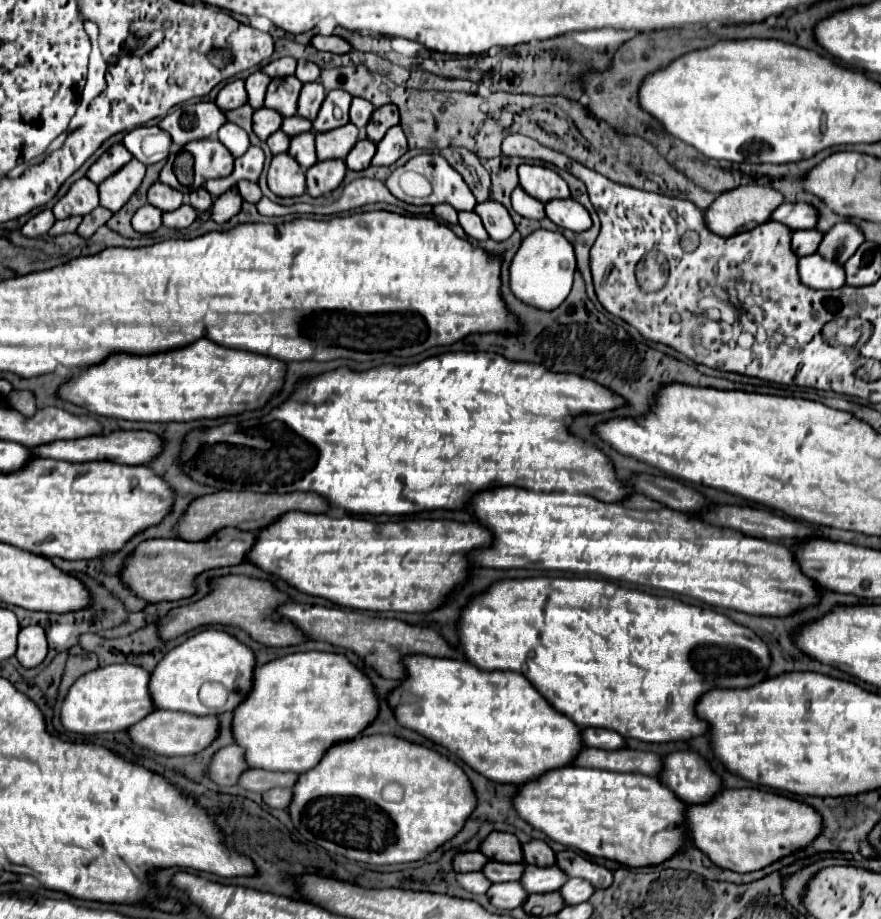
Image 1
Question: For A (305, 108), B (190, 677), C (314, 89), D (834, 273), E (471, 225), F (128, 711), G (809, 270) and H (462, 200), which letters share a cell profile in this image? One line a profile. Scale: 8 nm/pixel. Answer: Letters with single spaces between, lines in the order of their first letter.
A C
B
D G
E
F
H

